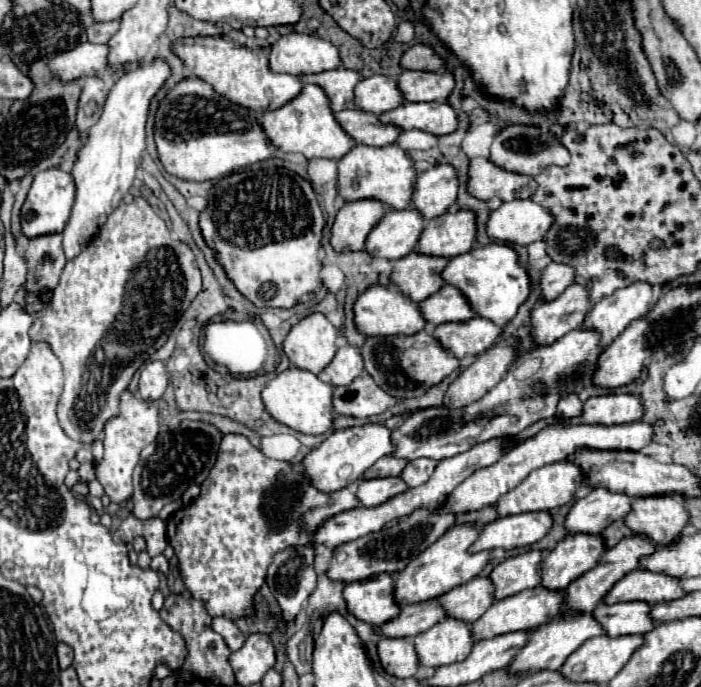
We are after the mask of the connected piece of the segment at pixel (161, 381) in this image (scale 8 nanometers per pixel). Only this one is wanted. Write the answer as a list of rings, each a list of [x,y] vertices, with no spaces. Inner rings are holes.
[[[153,360],[143,366],[139,378],[139,394],[143,400],[159,400],[169,384],[165,364],[161,360]]]

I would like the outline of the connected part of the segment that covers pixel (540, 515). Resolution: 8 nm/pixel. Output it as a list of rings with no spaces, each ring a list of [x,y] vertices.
[[[547,510],[541,512],[523,512],[515,516],[501,516],[495,522],[483,526],[479,540],[471,546],[471,552],[493,550],[493,548],[521,548],[539,542],[553,526],[553,514]]]

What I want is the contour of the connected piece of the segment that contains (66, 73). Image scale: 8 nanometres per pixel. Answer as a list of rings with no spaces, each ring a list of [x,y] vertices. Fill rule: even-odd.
[[[79,44],[63,54],[57,54],[49,68],[55,72],[63,82],[83,78],[83,76],[105,76],[109,72],[109,58],[107,58],[107,44]]]

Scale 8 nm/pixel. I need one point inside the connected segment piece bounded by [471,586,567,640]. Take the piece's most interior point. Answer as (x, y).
(530, 608)

